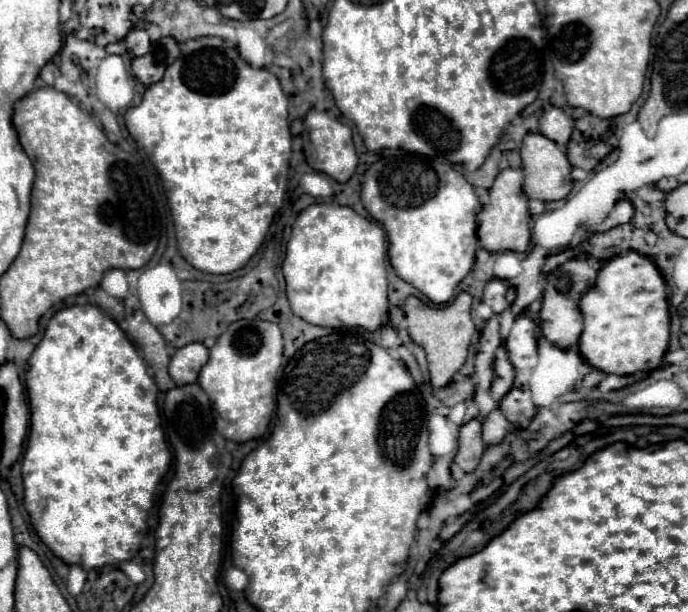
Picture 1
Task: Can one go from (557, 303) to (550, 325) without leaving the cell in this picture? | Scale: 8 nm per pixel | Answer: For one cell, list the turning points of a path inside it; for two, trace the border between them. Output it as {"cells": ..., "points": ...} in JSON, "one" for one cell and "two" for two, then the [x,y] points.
{"cells":"one","points":[[554,326]]}

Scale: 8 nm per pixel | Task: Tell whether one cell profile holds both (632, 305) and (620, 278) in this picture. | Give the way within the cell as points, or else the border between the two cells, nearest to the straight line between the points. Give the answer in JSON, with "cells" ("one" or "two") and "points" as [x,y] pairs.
{"cells":"one","points":[[624,304]]}

